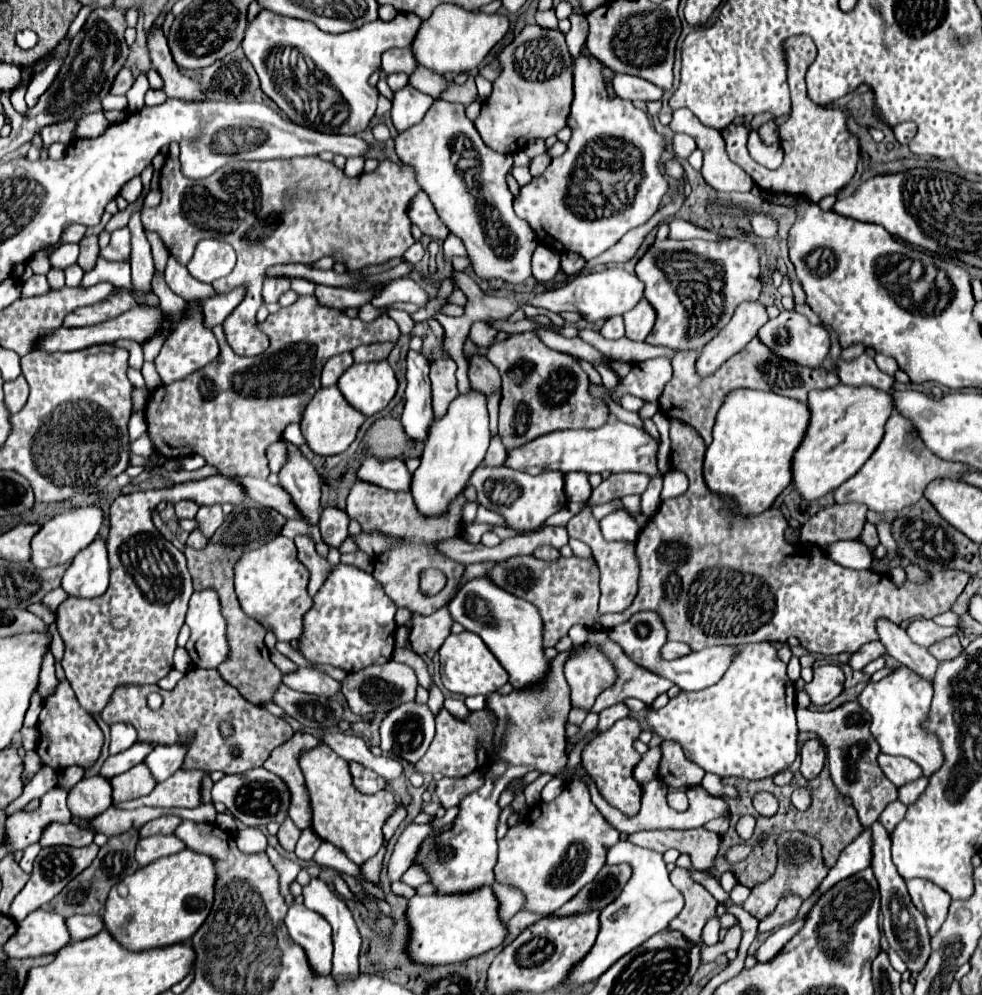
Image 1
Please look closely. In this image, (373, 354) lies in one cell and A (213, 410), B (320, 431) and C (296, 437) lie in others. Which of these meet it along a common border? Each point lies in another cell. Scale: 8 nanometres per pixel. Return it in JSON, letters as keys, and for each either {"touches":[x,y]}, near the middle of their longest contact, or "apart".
{"A":{"touches":[374,343]},"B":"apart","C":"apart"}

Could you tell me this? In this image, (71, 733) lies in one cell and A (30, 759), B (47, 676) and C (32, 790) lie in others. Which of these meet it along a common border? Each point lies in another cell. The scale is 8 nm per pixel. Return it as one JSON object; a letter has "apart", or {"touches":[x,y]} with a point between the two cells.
{"A":{"touches":[39,757]},"B":{"touches":[54,691]},"C":{"touches":[51,767]}}

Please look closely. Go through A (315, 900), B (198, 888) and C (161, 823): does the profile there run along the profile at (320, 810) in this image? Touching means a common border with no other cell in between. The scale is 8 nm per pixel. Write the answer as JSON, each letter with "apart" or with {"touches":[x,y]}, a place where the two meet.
{"A":"apart","B":"apart","C":"apart"}

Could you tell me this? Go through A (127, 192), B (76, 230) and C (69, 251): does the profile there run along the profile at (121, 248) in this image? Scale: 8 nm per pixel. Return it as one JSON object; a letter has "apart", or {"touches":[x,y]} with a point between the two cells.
{"A":"apart","B":"apart","C":"apart"}

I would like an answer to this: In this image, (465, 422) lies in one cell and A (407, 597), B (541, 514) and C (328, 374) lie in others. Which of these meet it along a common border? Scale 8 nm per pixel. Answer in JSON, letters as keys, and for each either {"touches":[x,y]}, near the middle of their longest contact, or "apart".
{"A":{"touches":[430,516]},"B":{"touches":[473,473]},"C":"apart"}

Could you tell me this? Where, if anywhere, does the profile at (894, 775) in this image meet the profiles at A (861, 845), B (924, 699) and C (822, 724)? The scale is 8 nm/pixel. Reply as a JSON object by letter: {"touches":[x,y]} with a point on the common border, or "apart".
{"A":"apart","B":{"touches":[905,757]},"C":{"touches":[885,773]}}

